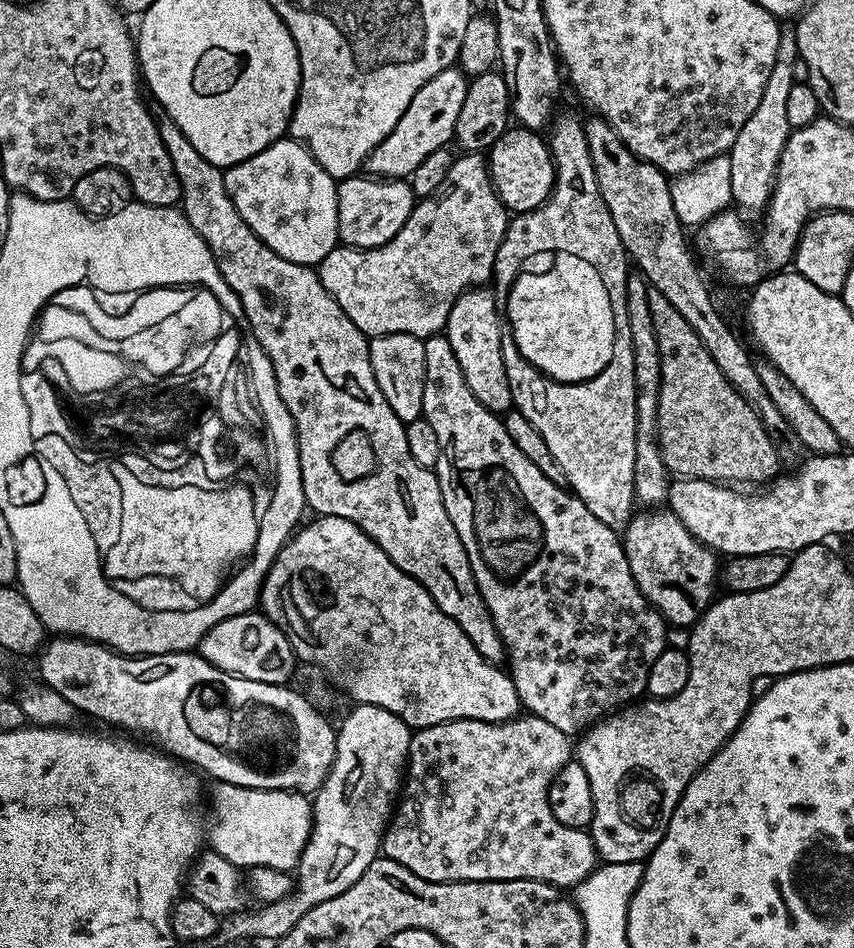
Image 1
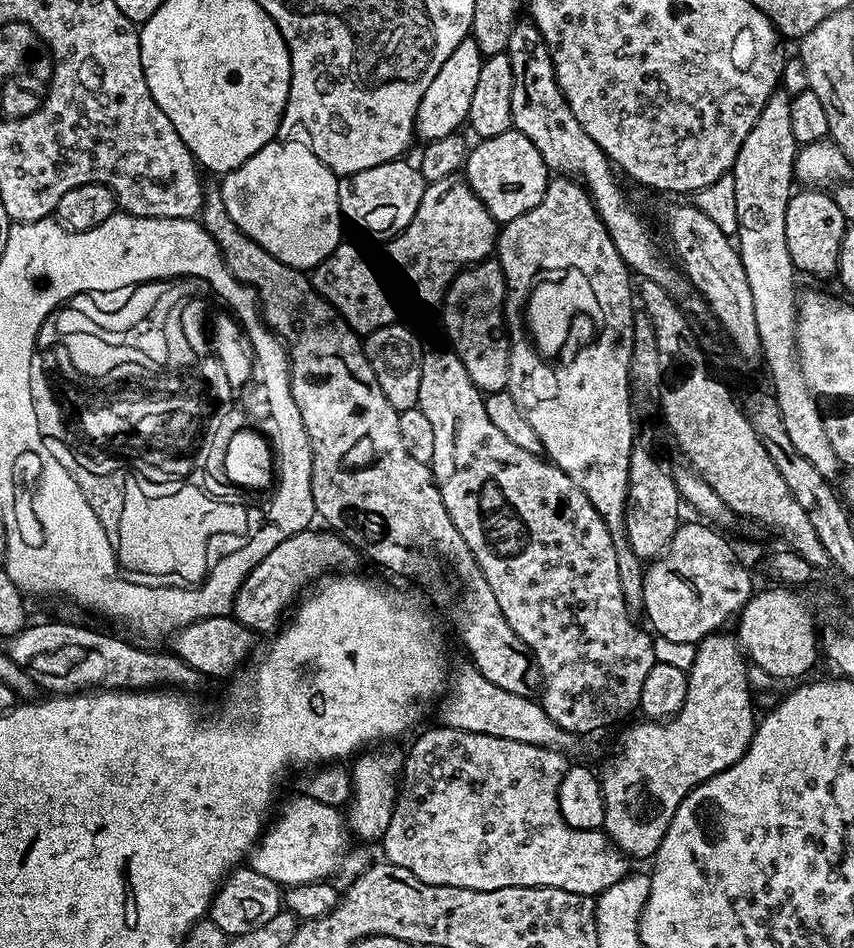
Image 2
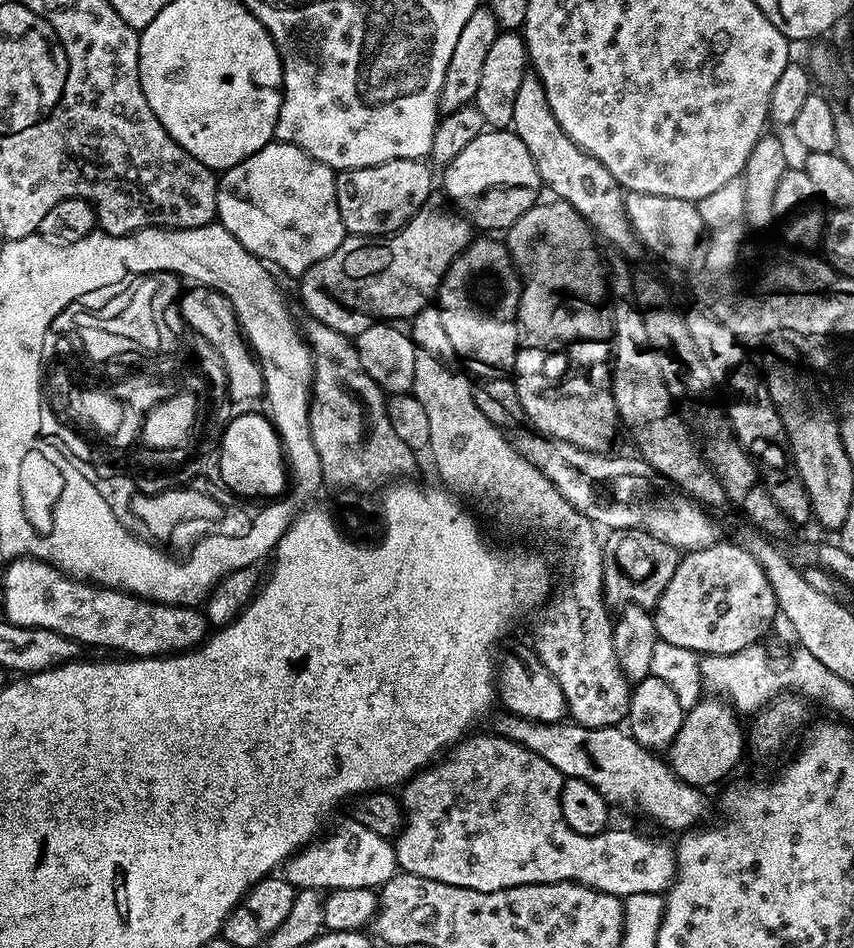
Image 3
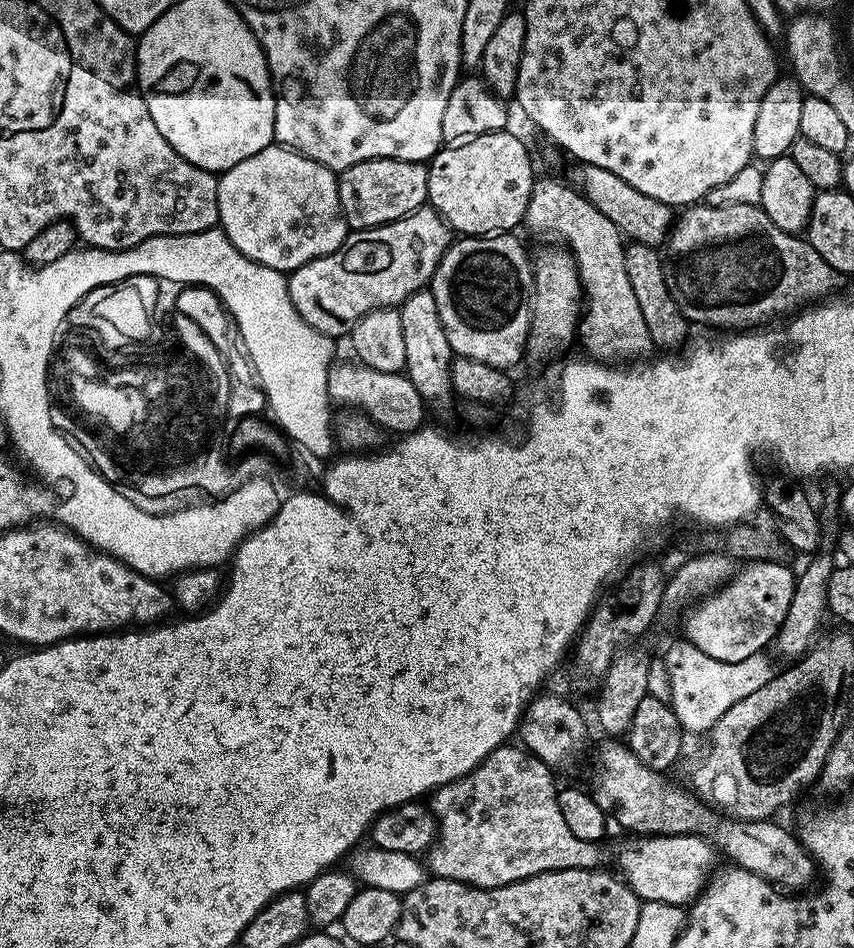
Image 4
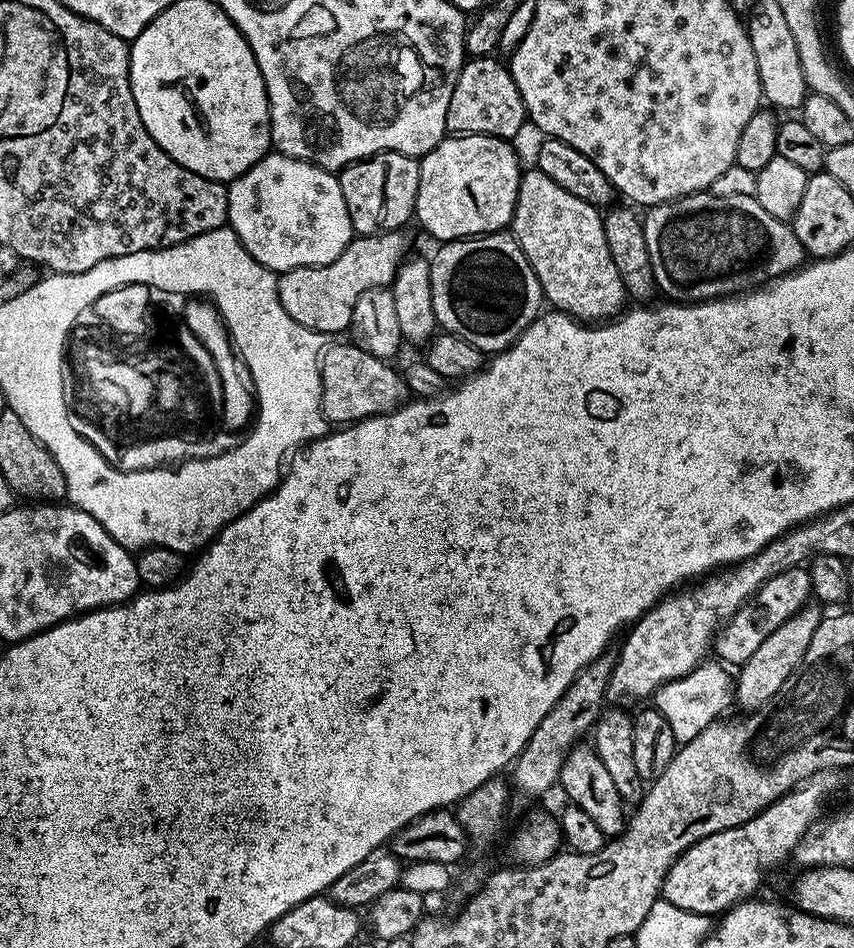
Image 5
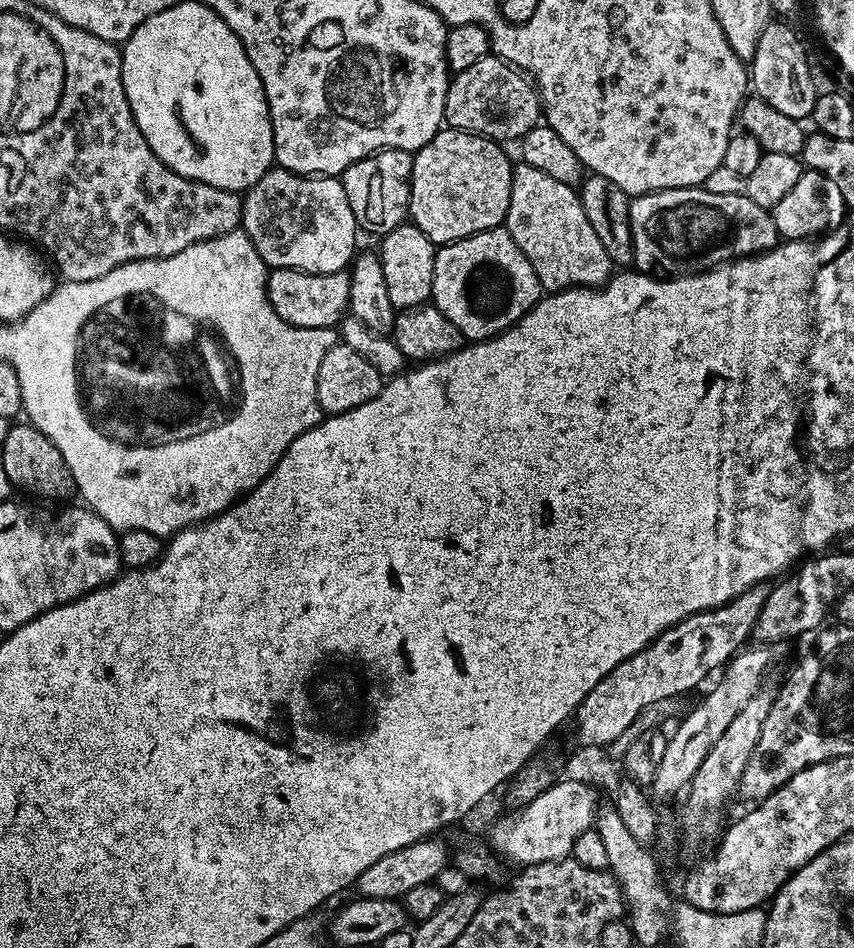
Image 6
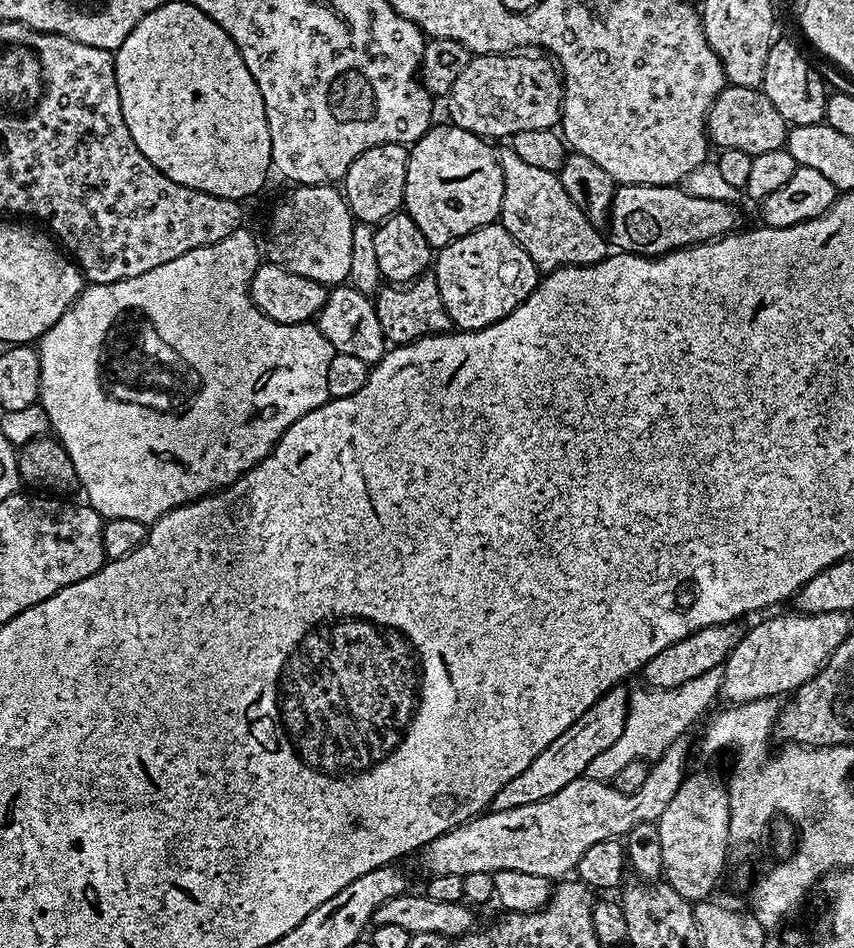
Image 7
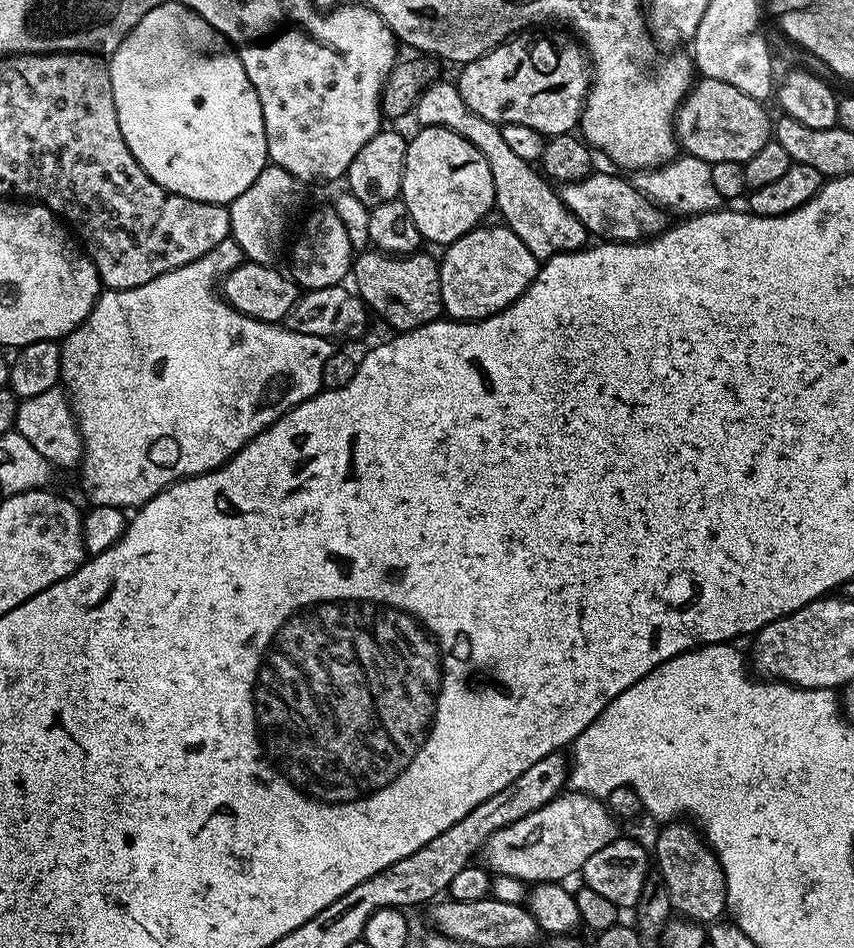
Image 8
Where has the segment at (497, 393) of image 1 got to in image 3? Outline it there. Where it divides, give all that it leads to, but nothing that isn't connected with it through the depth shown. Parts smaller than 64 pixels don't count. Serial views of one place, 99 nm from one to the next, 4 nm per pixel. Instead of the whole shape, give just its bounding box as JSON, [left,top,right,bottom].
[438,238,522,374]

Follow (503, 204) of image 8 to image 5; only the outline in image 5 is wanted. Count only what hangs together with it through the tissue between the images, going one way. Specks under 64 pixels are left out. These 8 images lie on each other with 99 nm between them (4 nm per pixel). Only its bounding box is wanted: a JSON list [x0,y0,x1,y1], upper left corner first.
[510,168,626,322]

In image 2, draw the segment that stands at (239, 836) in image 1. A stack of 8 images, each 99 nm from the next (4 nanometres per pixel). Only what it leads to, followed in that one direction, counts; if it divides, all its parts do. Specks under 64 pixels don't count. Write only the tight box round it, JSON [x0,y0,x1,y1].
[250,794,366,888]

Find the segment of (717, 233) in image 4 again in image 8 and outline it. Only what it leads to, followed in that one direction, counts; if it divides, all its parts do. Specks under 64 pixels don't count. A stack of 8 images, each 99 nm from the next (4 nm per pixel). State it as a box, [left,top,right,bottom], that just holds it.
[558,170,654,242]

